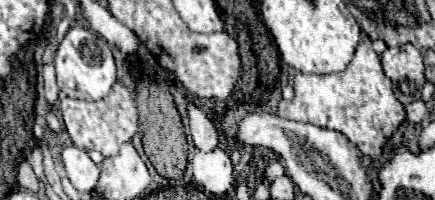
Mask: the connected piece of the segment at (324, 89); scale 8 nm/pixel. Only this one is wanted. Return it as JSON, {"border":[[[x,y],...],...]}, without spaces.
{"border":[[[364,39],[350,65],[342,73],[334,75],[304,75],[298,73],[294,79],[294,101],[280,101],[278,115],[290,121],[314,123],[326,129],[344,133],[366,157],[378,159],[386,141],[394,135],[400,123],[406,119],[402,103],[394,97],[392,81],[382,71],[380,57],[372,51],[370,39]]]}

